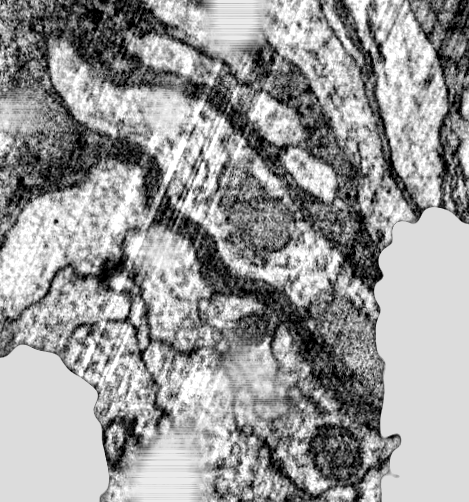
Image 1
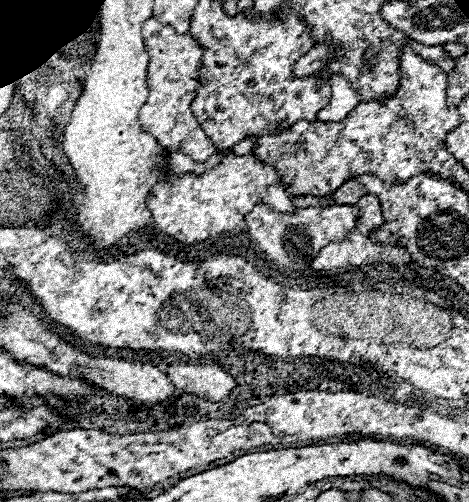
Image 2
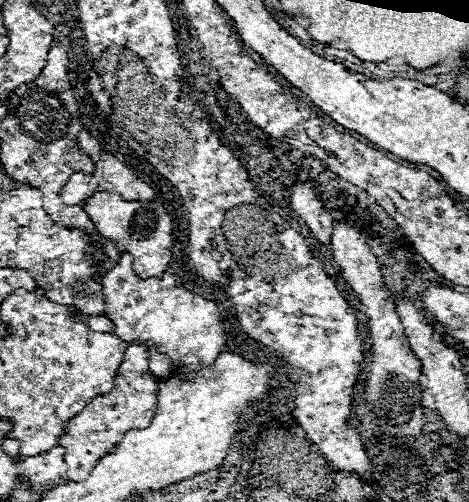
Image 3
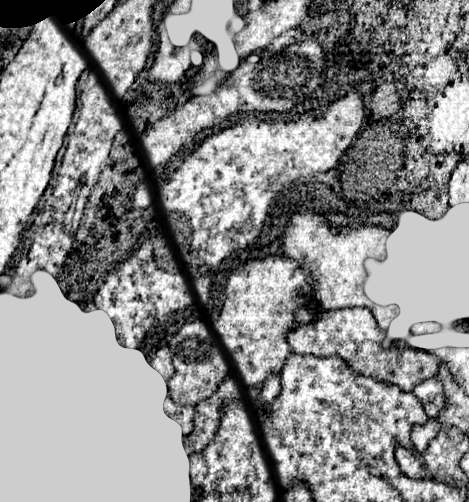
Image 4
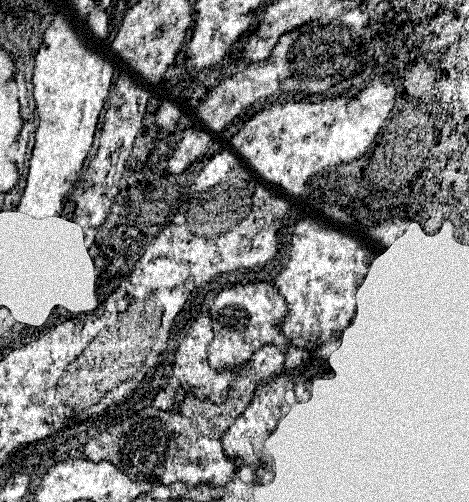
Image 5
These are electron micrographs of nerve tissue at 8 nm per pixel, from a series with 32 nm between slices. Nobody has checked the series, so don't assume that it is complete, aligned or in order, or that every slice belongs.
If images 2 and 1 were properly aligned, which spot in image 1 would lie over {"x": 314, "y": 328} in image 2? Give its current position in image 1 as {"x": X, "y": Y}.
{"x": 331, "y": 290}

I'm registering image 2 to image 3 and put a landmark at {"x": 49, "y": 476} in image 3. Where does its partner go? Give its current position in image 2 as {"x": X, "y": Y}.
{"x": 167, "y": 4}

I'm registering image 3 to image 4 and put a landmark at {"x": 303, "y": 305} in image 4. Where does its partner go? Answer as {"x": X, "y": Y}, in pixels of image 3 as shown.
{"x": 168, "y": 366}

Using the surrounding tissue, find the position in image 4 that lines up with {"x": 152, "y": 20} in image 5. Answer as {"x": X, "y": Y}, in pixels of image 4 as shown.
{"x": 111, "y": 40}

